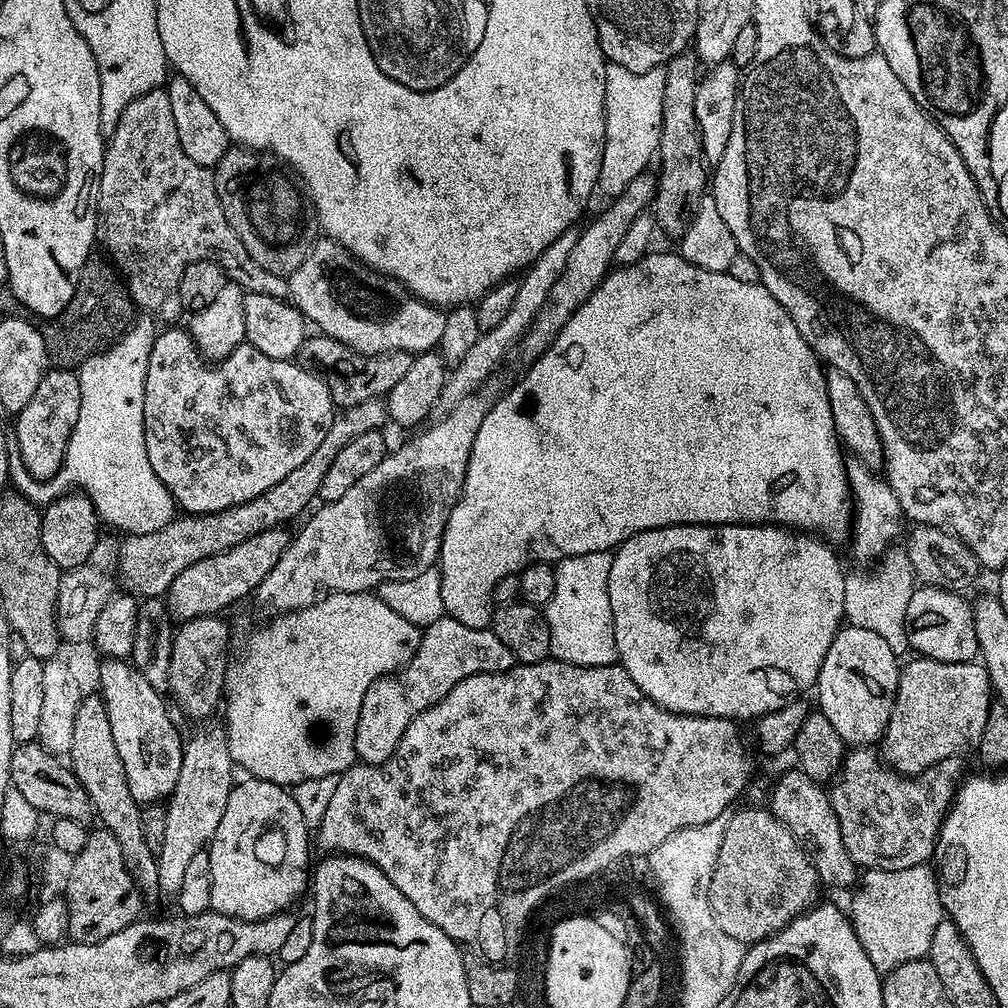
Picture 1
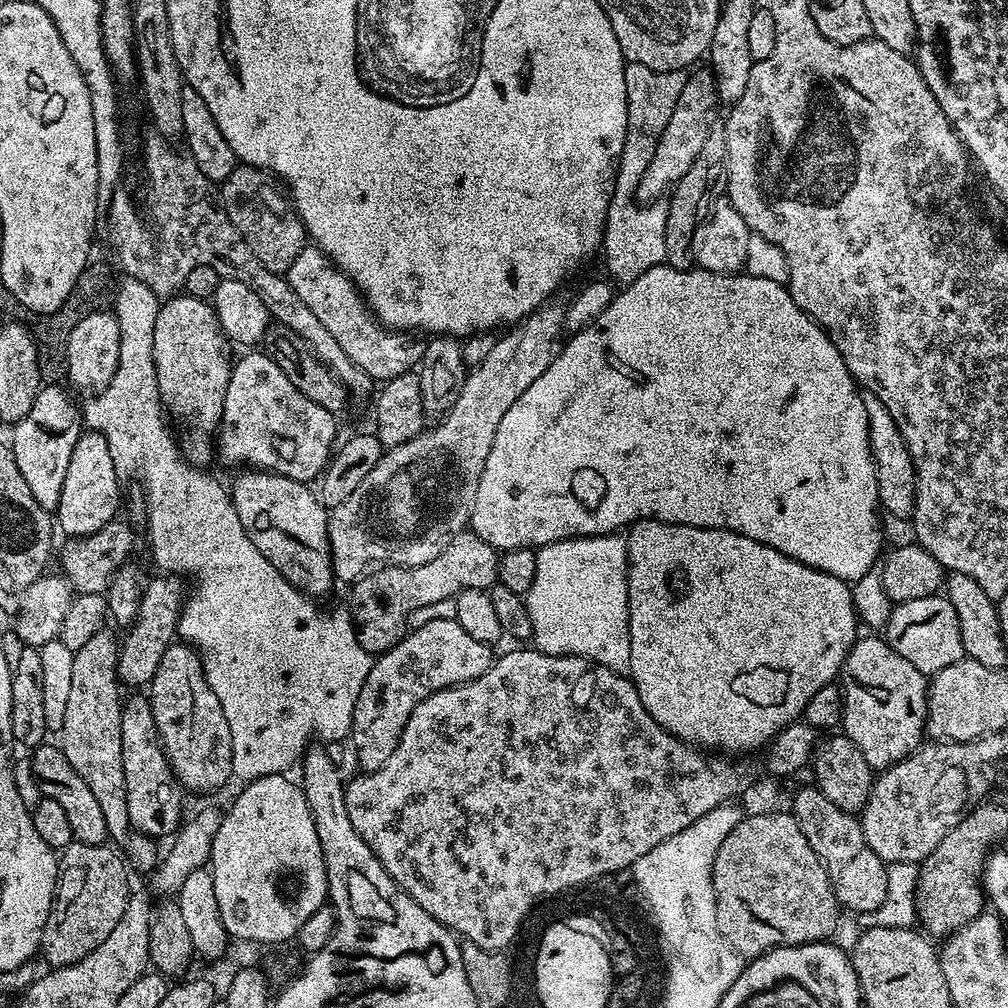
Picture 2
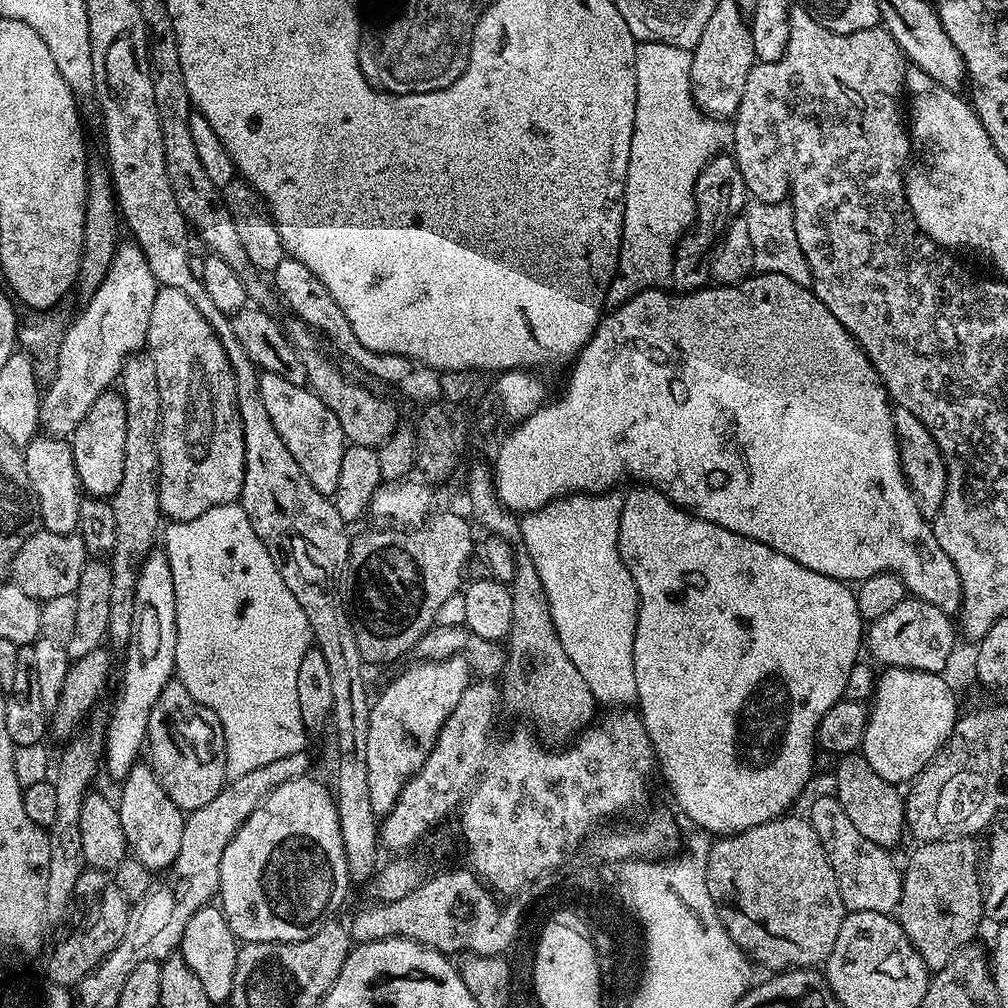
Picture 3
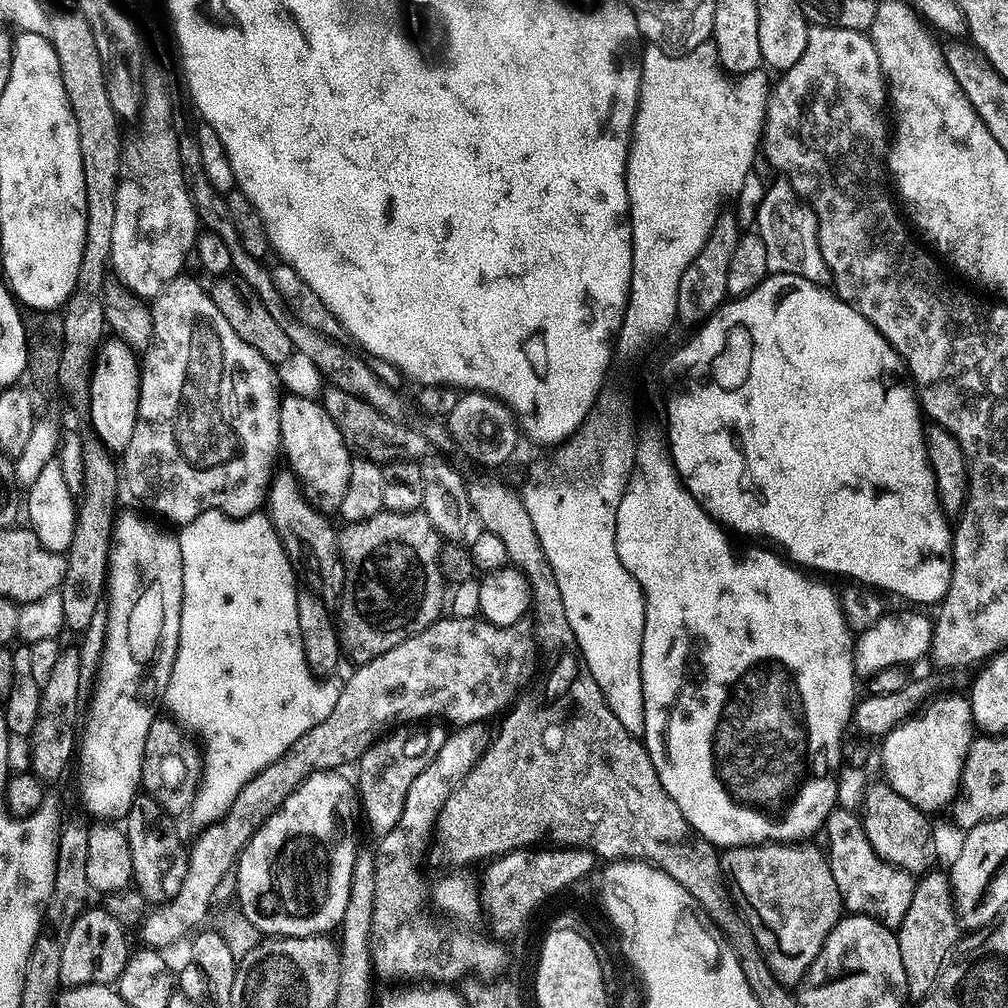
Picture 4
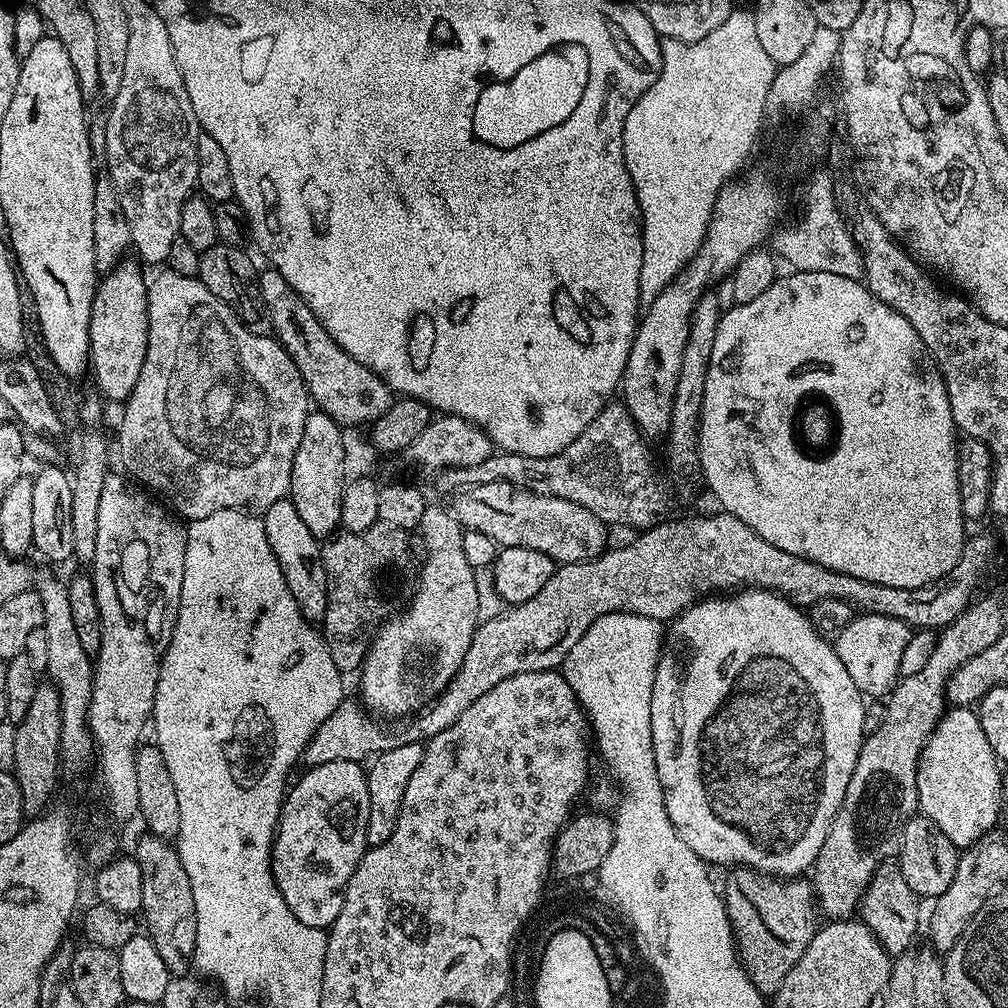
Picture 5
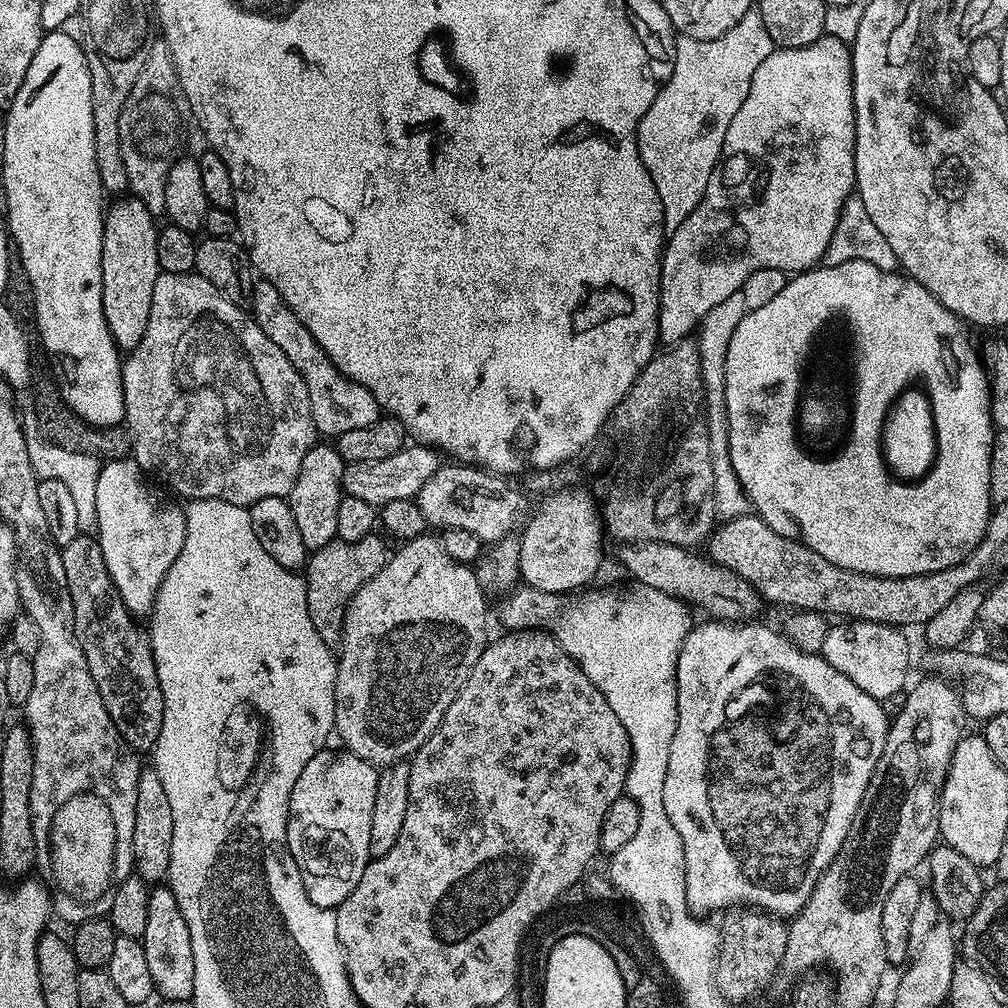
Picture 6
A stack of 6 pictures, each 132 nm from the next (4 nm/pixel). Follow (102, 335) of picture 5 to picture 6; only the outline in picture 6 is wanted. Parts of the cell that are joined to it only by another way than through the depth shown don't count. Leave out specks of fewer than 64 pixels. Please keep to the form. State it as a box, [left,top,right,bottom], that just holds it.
[102,194,161,350]

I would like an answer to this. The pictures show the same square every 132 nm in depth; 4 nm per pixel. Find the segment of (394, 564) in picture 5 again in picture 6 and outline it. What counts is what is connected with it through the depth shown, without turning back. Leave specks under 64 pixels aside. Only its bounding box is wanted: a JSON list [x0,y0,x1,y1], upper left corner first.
[303,534,386,650]

